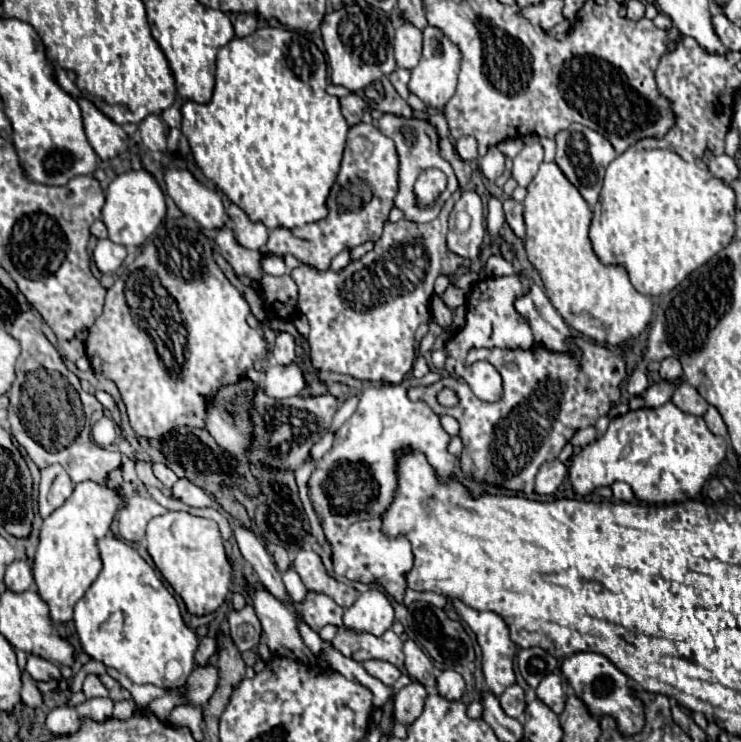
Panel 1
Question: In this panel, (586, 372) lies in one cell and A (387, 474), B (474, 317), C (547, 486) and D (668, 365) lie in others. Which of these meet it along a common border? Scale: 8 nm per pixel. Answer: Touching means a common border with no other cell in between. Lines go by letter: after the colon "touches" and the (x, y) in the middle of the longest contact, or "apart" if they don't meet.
A: touches (423, 399)
B: touches (496, 347)
C: touches (538, 470)
D: apart

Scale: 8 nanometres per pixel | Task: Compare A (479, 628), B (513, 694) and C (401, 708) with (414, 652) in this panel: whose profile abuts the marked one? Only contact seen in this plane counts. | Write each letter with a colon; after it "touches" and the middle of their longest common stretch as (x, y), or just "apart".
A: apart
B: apart
C: touches (421, 683)

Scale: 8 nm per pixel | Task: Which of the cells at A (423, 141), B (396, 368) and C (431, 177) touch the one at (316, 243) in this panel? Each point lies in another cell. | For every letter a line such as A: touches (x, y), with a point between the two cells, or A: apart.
A: touches (397, 158)
B: touches (316, 268)
C: apart

